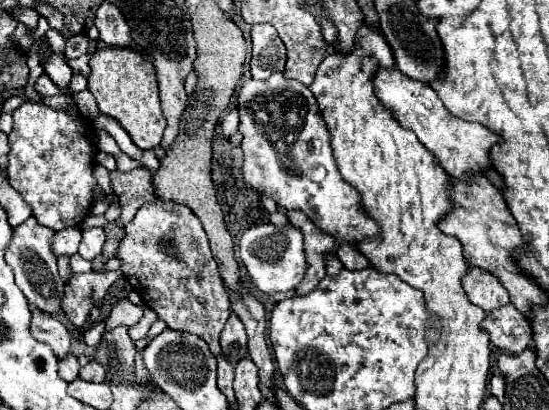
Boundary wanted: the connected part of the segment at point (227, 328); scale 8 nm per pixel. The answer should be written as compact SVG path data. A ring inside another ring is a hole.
M232 313L230 319L226 321L222 335L220 335L220 347L222 347L222 355L226 359L232 361L232 365L236 365L242 357L248 355L248 345L246 345L246 329L242 325L242 321Z

